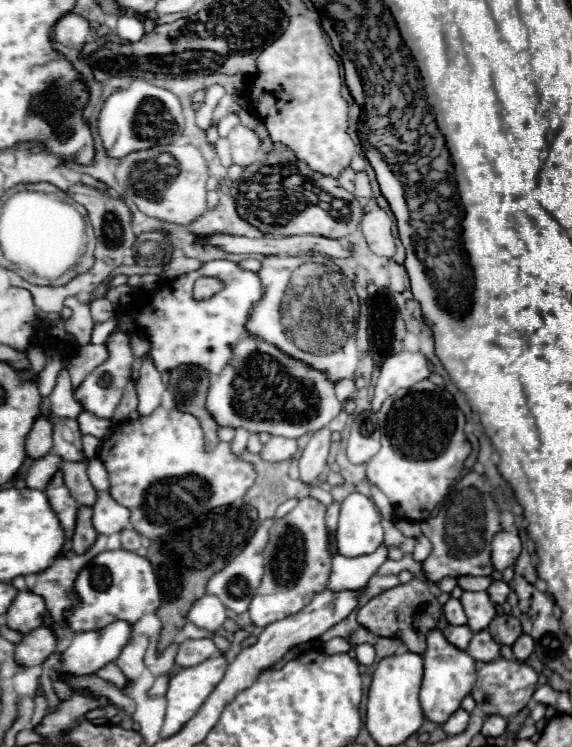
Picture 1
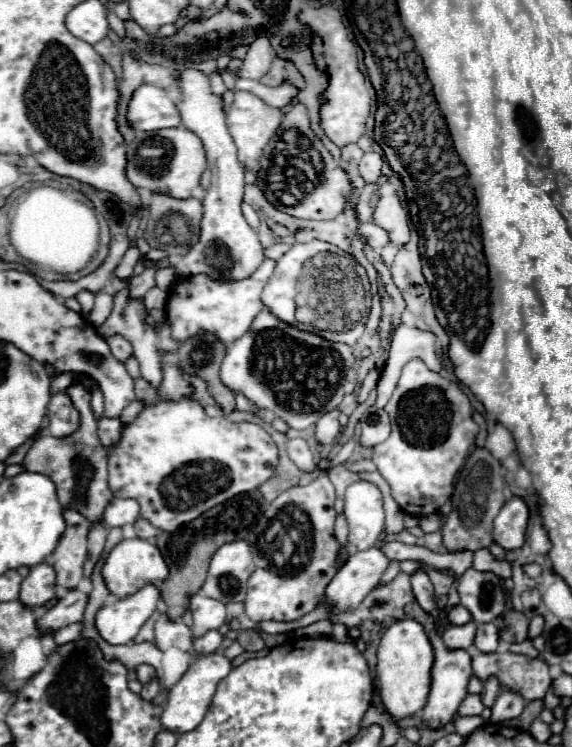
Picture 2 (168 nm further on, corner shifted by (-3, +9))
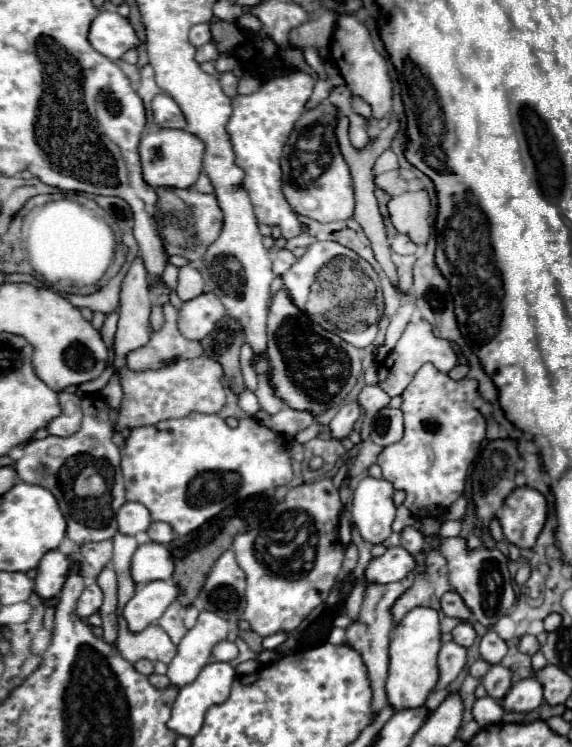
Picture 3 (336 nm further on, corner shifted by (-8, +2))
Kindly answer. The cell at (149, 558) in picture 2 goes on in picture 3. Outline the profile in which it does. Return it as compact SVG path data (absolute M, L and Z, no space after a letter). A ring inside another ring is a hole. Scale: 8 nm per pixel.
M148 542L138 546L132 556L132 580L134 584L146 584L154 580L168 580L174 572L174 562L170 550L164 544Z

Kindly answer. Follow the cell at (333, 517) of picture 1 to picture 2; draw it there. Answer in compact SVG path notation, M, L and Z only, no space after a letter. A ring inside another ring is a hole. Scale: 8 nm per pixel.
M343 515L337 517L337 523L335 523L335 537L337 537L337 541L339 541L343 547L347 545L347 521L345 521Z

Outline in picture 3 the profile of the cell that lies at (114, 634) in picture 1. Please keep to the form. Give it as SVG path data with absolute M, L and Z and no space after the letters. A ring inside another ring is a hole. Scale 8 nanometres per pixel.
M156 580L136 588L136 594L122 610L122 616L128 622L128 630L138 634L140 630L148 628L176 598L178 586L172 580Z

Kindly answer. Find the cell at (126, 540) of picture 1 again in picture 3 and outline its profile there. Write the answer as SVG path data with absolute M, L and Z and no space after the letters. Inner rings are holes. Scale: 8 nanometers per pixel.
M152 522L150 528L148 528L148 536L150 536L152 542L168 544L168 542L172 542L174 532L172 532L172 528L170 528L168 524L164 524L164 522Z

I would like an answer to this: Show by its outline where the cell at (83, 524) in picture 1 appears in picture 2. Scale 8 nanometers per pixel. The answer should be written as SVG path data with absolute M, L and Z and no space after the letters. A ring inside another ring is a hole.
M103 525L91 527L91 531L89 531L89 553L87 553L83 567L84 580L77 587L80 591L91 591L91 573L93 573L93 567L95 567L95 563L99 561L99 557L103 553L103 547L105 547L105 529L103 529Z

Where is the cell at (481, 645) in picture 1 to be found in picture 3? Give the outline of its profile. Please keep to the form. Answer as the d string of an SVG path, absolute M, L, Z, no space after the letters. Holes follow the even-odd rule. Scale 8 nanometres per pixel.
M488 630L480 640L480 656L490 664L498 664L504 658L506 650L506 642L494 630Z

